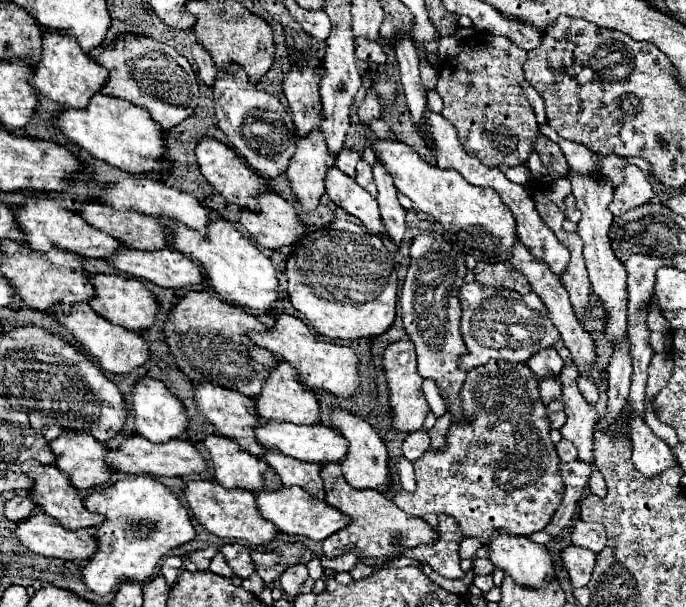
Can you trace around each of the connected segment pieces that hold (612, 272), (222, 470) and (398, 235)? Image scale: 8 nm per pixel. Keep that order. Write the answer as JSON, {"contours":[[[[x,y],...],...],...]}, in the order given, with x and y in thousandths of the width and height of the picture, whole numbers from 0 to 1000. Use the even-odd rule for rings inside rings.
{"contours":[[[[825,287],[825,293],[834,303],[834,320],[840,329],[840,343],[848,349],[848,362],[843,366],[843,386],[851,395],[851,425],[860,451],[860,468],[866,484],[872,484],[875,498],[880,501],[886,514],[883,527],[883,557],[892,563],[907,560],[913,550],[913,530],[915,530],[915,514],[913,514],[913,445],[907,435],[898,428],[892,409],[889,409],[889,392],[886,379],[892,369],[892,349],[886,346],[886,336],[892,329],[892,306],[869,297],[866,290],[848,290],[848,287]]],[[[303,718],[297,731],[312,761],[312,787],[324,801],[364,811],[411,804],[405,781],[385,758],[353,741],[341,725],[327,718]]],[[[548,267],[542,273],[545,280],[545,300],[548,300],[548,310],[551,310],[551,339],[554,339],[554,353],[557,353],[557,366],[571,392],[574,402],[583,402],[586,399],[586,389],[589,389],[589,362],[592,362],[592,346],[583,339],[580,326],[577,326],[577,310],[574,310],[574,300],[569,297],[569,287],[560,280],[557,267]]]]}

